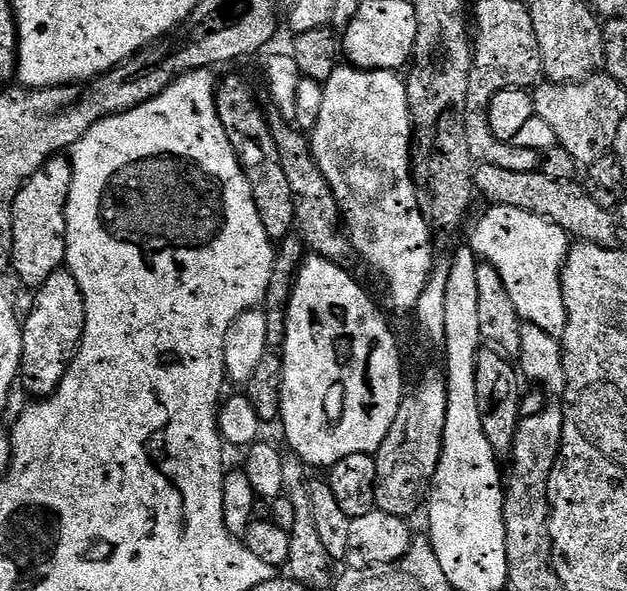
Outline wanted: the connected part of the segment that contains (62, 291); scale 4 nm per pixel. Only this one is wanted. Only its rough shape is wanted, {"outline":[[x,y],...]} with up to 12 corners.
{"outline":[[60,269],[22,320],[21,387],[61,385],[85,333],[85,297]]}

